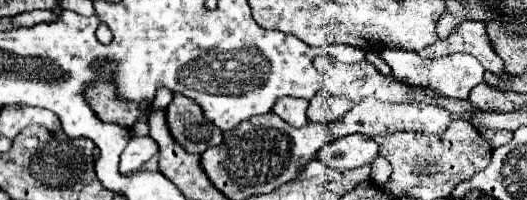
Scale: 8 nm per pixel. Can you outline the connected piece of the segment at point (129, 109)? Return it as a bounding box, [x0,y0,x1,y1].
[86,82,148,126]

